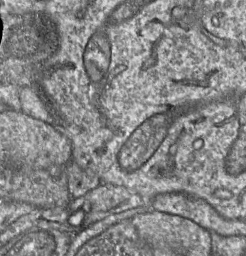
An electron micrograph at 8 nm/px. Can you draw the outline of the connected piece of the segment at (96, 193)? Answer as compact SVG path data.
M100 183L84 196L71 199L71 217L64 224L71 227L71 235L74 235L111 214L142 205L141 197L127 188Z

